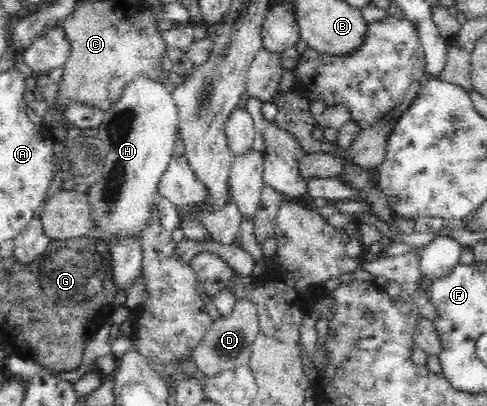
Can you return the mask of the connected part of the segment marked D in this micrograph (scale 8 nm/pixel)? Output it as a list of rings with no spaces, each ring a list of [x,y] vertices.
[[[237,300],[228,318],[220,316],[214,320],[212,328],[204,334],[200,344],[191,352],[197,368],[211,377],[226,369],[235,369],[237,366],[248,365],[251,355],[251,347],[259,334],[259,314],[257,305],[249,300]]]

